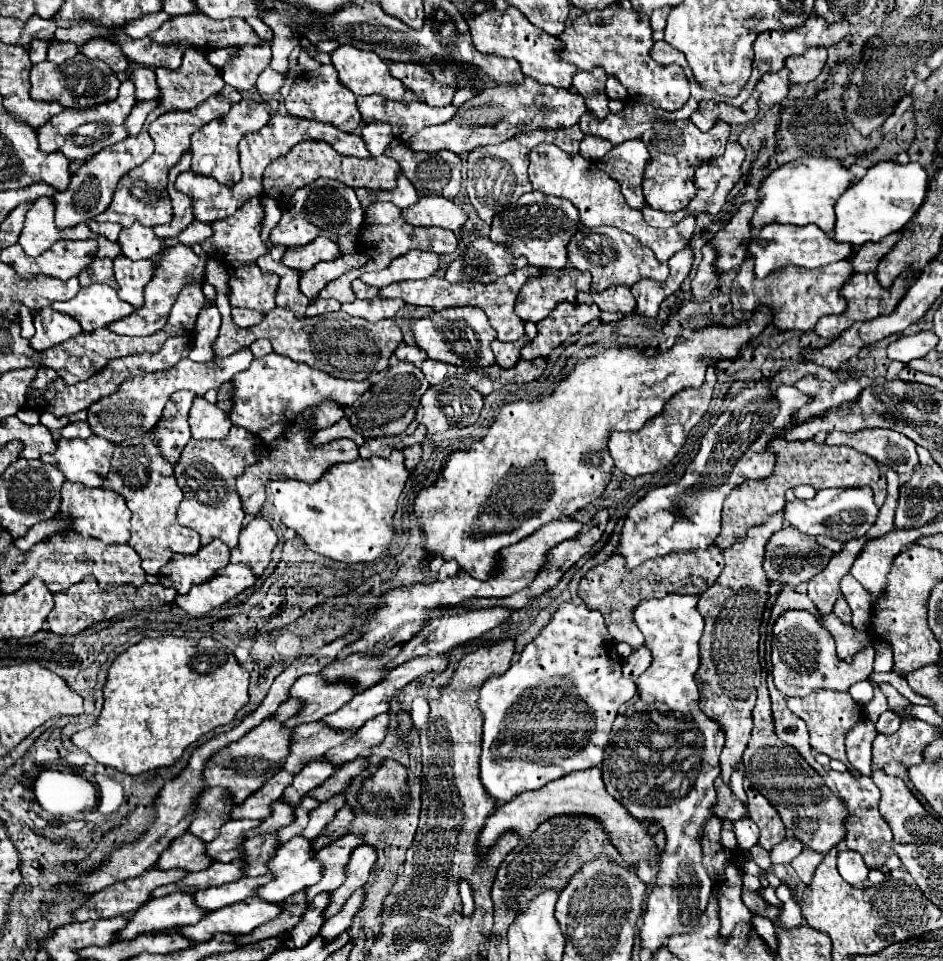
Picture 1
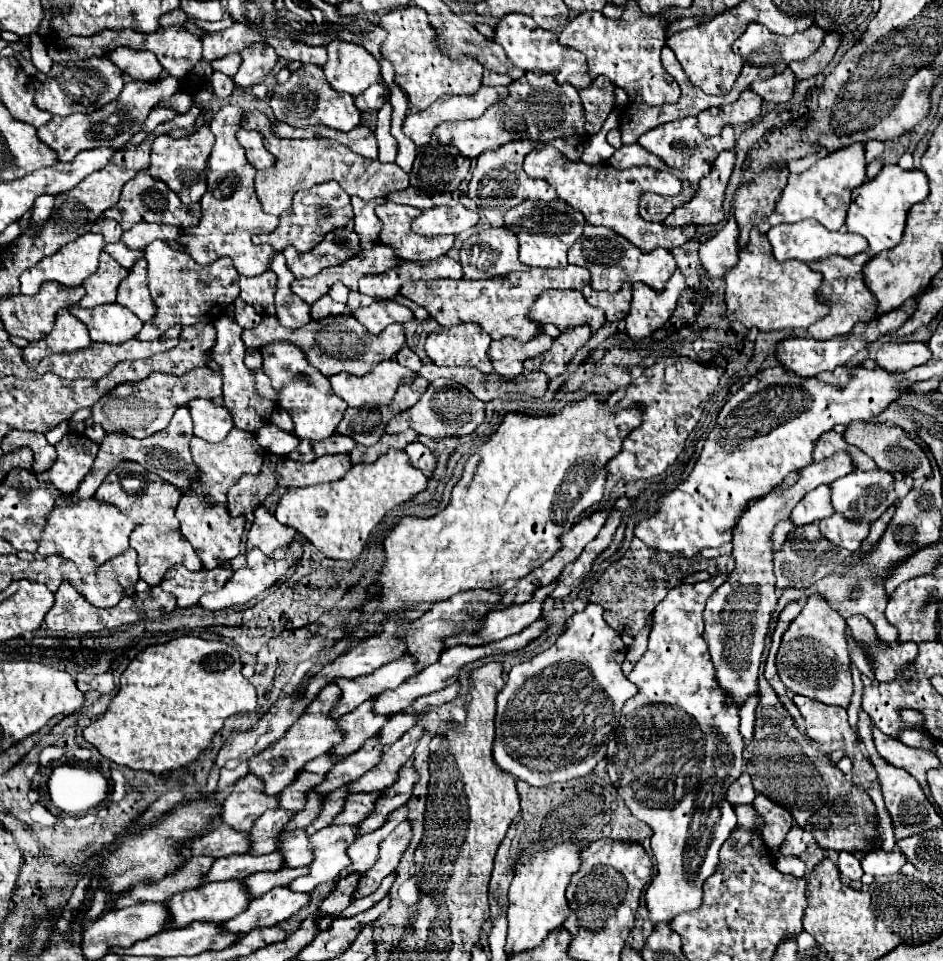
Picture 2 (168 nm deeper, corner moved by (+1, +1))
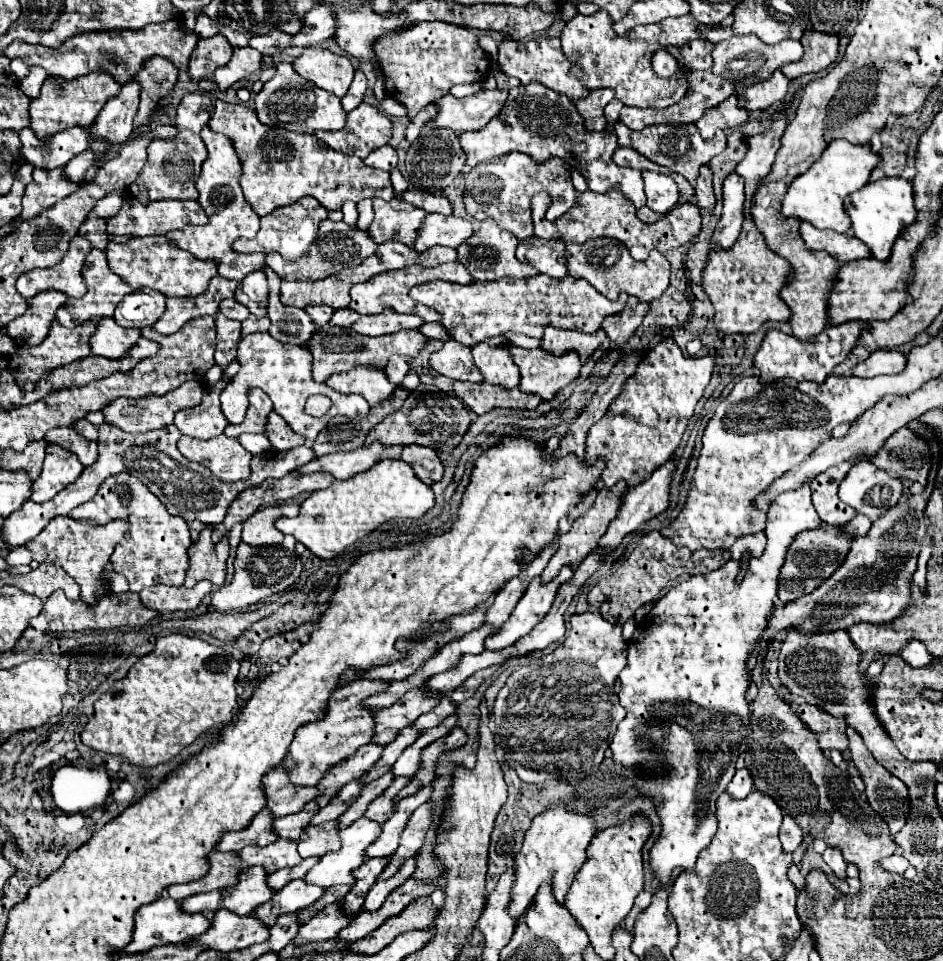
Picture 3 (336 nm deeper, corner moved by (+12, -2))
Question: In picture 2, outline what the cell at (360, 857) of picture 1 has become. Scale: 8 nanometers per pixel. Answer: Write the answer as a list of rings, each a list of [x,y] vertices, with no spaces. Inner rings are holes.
[[[403,821],[387,839],[385,843],[381,843],[381,851],[379,851],[379,859],[377,863],[365,873],[365,877],[361,877],[359,887],[355,891],[355,899],[373,893],[381,881],[395,871],[395,867],[399,865],[403,853],[407,851],[409,843],[413,839],[413,829],[411,829],[411,821]]]

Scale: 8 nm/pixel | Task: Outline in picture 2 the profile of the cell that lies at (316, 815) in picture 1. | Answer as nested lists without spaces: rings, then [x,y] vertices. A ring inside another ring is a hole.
[[[373,791],[373,793],[351,793],[345,805],[345,811],[341,811],[335,823],[361,823],[363,819],[367,819],[373,811],[375,811],[375,803],[377,799],[383,795],[383,791]]]

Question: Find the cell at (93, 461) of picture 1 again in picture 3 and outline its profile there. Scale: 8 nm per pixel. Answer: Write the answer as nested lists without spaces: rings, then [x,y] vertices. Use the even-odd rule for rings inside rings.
[[[58,444],[46,446],[46,460],[42,474],[32,482],[32,496],[34,502],[48,502],[54,498],[62,488],[76,482],[80,472],[84,470],[78,456]]]

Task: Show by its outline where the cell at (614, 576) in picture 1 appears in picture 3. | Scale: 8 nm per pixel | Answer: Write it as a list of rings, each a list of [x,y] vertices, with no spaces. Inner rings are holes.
[[[656,530],[646,532],[640,536],[638,546],[634,552],[616,568],[608,578],[600,580],[588,594],[588,604],[592,610],[598,610],[608,622],[614,624],[624,624],[630,618],[634,618],[634,612],[644,606],[646,602],[656,600],[656,596],[662,592],[664,584],[670,582],[672,578],[684,574],[686,570],[692,570],[688,562],[682,564],[680,556],[688,556],[686,548],[676,548],[672,546],[666,538]]]

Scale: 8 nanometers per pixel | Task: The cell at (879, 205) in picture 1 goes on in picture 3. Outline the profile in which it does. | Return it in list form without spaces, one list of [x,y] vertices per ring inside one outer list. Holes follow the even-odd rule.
[[[884,176],[876,182],[868,182],[862,190],[852,192],[846,202],[846,214],[852,222],[852,232],[858,240],[862,240],[874,258],[878,260],[886,260],[890,256],[890,248],[894,244],[894,240],[898,238],[898,234],[902,232],[902,228],[906,228],[914,218],[916,218],[916,208],[914,208],[914,190],[912,184],[904,178],[896,178],[896,176]]]

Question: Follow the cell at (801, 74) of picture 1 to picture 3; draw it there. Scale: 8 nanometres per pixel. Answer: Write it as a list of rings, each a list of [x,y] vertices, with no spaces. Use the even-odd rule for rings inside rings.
[[[806,30],[800,38],[804,46],[804,56],[796,64],[786,64],[782,72],[786,78],[794,80],[808,72],[822,72],[826,70],[838,56],[838,36],[820,34],[816,30]]]

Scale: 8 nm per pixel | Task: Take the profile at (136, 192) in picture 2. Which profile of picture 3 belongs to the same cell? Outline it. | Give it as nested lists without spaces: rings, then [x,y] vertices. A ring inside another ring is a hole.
[[[124,196],[124,202],[116,216],[106,218],[108,234],[130,234],[130,236],[150,236],[150,234],[166,234],[170,230],[182,230],[188,224],[204,224],[208,222],[204,210],[196,200],[152,200],[142,204],[134,196]]]

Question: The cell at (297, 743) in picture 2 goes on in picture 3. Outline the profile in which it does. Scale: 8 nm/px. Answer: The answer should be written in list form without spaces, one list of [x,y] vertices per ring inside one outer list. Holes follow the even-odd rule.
[[[368,680],[348,682],[346,686],[338,688],[336,694],[330,696],[324,716],[320,720],[306,722],[296,730],[296,736],[288,748],[288,754],[284,756],[280,764],[284,770],[288,770],[286,774],[292,786],[314,786],[320,774],[324,774],[324,770],[328,770],[332,762],[340,762],[340,758],[348,758],[348,754],[354,754],[358,746],[364,746],[370,742],[372,710],[360,706],[360,702],[366,696],[384,690],[384,686],[388,686],[388,682],[368,682]]]

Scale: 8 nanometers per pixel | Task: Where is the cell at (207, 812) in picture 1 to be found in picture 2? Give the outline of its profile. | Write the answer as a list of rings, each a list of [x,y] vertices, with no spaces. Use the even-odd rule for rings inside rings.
[[[247,775],[235,783],[233,793],[225,799],[223,823],[237,831],[251,831],[253,823],[269,809],[277,809],[279,799],[263,791],[263,781],[255,775]]]

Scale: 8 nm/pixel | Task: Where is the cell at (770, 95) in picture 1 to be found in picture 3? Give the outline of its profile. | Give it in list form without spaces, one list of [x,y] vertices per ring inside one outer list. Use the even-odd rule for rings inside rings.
[[[776,70],[768,80],[742,90],[738,94],[738,102],[746,110],[766,110],[768,106],[780,102],[786,96],[788,82],[790,80],[780,70]]]

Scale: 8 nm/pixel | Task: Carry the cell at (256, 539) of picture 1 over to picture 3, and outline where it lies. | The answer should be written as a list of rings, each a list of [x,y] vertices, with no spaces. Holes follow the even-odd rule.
[[[280,504],[264,506],[256,510],[244,524],[242,524],[242,542],[250,546],[272,546],[280,544],[284,534],[274,526],[274,520],[279,517],[295,517],[299,514],[299,505]]]

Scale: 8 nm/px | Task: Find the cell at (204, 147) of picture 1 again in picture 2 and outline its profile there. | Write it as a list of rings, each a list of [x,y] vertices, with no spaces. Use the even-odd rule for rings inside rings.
[[[225,105],[213,115],[209,127],[215,133],[215,145],[207,165],[207,193],[201,199],[203,219],[197,229],[183,229],[183,235],[177,241],[185,247],[185,253],[189,253],[191,259],[195,259],[195,263],[199,265],[211,265],[221,257],[229,257],[239,275],[255,277],[269,269],[271,259],[279,251],[273,247],[255,245],[251,237],[257,233],[273,231],[279,225],[279,217],[263,213],[261,203],[255,195],[253,179],[257,171],[247,161],[245,151],[237,141],[237,131],[241,129],[241,113],[241,107]]]

